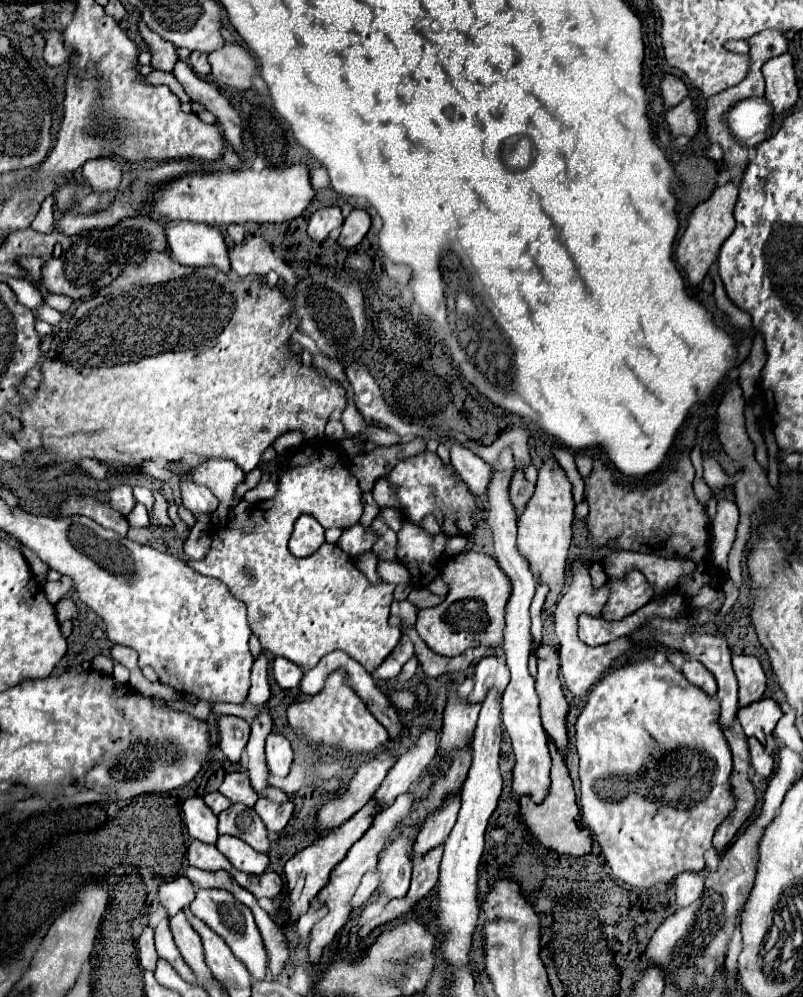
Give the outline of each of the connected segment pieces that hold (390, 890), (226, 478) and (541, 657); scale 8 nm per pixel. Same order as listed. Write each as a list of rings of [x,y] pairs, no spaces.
[[[406,826],[400,836],[396,836],[388,844],[388,850],[380,854],[380,894],[386,894],[388,898],[402,898],[408,892],[410,874],[414,866],[412,846],[416,842],[416,834],[416,826]]]
[[[208,460],[194,468],[192,482],[202,484],[212,490],[212,494],[220,500],[218,510],[210,516],[210,522],[216,528],[226,526],[228,510],[234,504],[236,488],[244,482],[244,472],[230,460]]]
[[[540,644],[532,650],[538,656],[535,689],[540,698],[540,714],[542,726],[548,736],[554,740],[562,758],[566,758],[568,748],[568,732],[566,732],[566,716],[570,712],[570,704],[564,696],[560,678],[558,678],[558,654],[554,647]]]

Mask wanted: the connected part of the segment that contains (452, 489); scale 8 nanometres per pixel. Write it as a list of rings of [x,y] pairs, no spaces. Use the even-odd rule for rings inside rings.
[[[424,450],[410,458],[400,458],[388,474],[390,486],[402,506],[402,518],[422,526],[422,520],[432,514],[446,536],[468,536],[484,522],[482,508],[468,484],[460,478],[450,462],[444,462],[436,452]]]

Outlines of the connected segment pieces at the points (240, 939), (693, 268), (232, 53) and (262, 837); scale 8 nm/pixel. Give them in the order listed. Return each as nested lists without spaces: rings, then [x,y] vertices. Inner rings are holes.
[[[198,888],[190,910],[194,912],[194,916],[198,916],[202,922],[206,922],[216,934],[220,934],[226,940],[226,944],[230,946],[234,956],[246,964],[252,978],[256,978],[256,980],[266,978],[268,956],[266,956],[264,944],[262,944],[262,936],[252,918],[252,912],[242,902],[238,902],[228,890],[222,890],[222,888]]]
[[[726,182],[726,184],[718,186],[714,190],[714,194],[704,204],[698,204],[694,208],[694,212],[690,214],[686,232],[678,240],[678,248],[676,248],[678,264],[686,272],[690,284],[700,284],[702,282],[702,278],[706,276],[710,264],[716,260],[722,242],[732,234],[732,230],[734,230],[732,210],[734,210],[734,204],[738,200],[738,190],[740,190],[738,182]]]
[[[226,42],[224,48],[214,50],[208,60],[212,64],[212,76],[216,82],[236,90],[252,88],[252,78],[258,74],[258,64],[240,44]]]
[[[232,804],[228,810],[218,814],[218,832],[236,836],[258,852],[268,852],[270,848],[262,818],[254,812],[254,808],[244,804]]]

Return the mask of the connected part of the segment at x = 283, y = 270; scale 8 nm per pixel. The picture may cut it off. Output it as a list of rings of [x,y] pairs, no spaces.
[[[248,238],[242,244],[236,244],[230,248],[232,258],[232,270],[238,276],[246,274],[260,274],[266,276],[270,270],[274,270],[278,276],[288,280],[288,286],[296,284],[296,274],[272,252],[272,246],[264,238]]]

